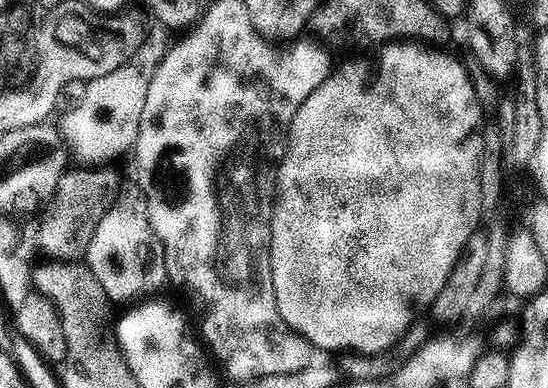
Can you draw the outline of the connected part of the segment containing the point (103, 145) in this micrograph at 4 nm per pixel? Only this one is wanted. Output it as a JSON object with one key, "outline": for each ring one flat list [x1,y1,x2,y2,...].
{"outline":[[125,64,106,76,98,76,83,87,84,95,73,110,64,114,58,129,67,142,71,155,81,158,84,164,106,164,118,154,133,149,138,136,138,124,142,120,142,104,146,104,148,78]]}

